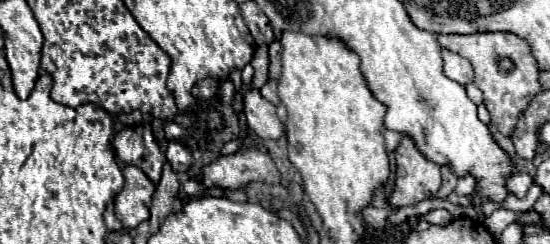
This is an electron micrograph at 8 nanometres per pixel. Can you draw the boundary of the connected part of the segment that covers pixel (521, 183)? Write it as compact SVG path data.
M515 174L507 180L507 190L513 192L517 198L525 198L531 184L533 184L533 178L529 174Z

